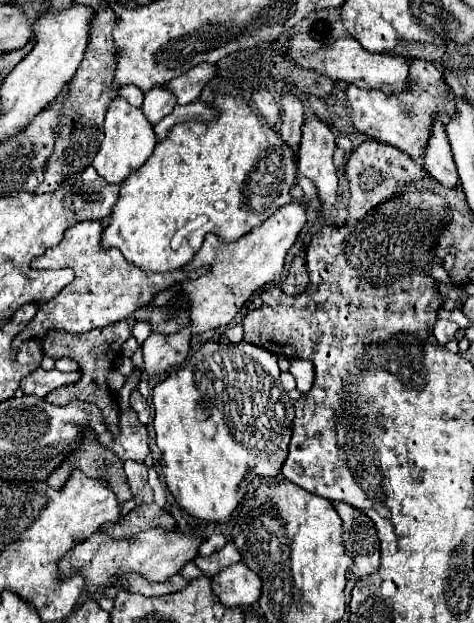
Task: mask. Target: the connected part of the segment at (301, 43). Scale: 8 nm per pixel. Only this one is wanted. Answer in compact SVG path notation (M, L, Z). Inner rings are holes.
M294 34L286 42L286 56L300 68L314 70L322 76L328 76L332 80L342 80L346 84L354 84L362 90L382 90L384 94L400 94L408 88L408 64L410 60L402 54L372 54L366 52L360 42L354 38L338 38L332 44L318 46L314 38L308 34Z

